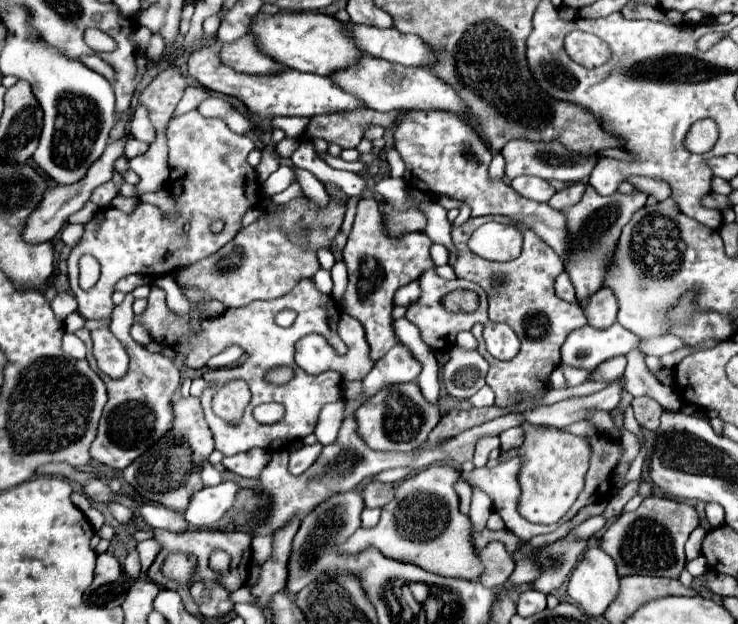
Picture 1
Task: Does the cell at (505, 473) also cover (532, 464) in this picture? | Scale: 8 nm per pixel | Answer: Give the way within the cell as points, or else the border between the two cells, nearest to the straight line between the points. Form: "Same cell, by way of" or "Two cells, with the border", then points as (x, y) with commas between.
Two cells, with the border (499, 463), (508, 462), (515, 458), (515, 456), (521, 455), (523, 457), (522, 468), (519, 473), (519, 484), (521, 487), (521, 496), (519, 498)

